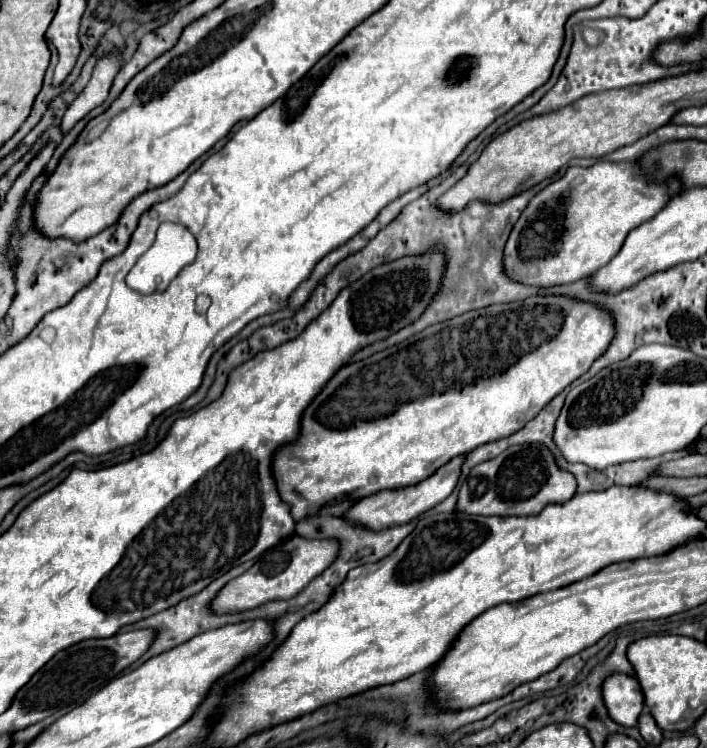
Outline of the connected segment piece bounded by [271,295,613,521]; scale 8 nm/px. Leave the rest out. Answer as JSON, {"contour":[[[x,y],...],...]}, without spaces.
{"contour":[[[537,295],[537,297],[529,297],[525,301],[489,305],[489,307],[477,309],[477,311],[463,313],[463,315],[453,317],[449,321],[431,325],[431,327],[423,329],[421,333],[417,333],[417,335],[413,335],[413,337],[409,337],[409,339],[405,339],[405,341],[401,341],[385,351],[379,351],[363,361],[347,363],[327,381],[327,385],[321,389],[321,393],[303,411],[299,437],[293,443],[281,445],[273,453],[271,471],[273,471],[275,483],[277,483],[279,497],[281,497],[281,501],[285,501],[291,507],[291,517],[295,521],[299,521],[299,519],[317,515],[321,509],[343,503],[343,501],[359,501],[367,495],[373,495],[373,493],[379,493],[385,489],[403,489],[409,485],[417,485],[417,483],[425,481],[427,477],[431,477],[441,465],[445,465],[453,457],[467,455],[469,451],[473,451],[479,445],[509,437],[517,429],[521,429],[525,423],[529,423],[557,393],[561,393],[571,381],[575,381],[577,377],[587,373],[591,363],[597,357],[601,357],[601,353],[605,353],[611,339],[613,339],[613,317],[609,317],[609,313],[601,313],[601,309],[597,309],[595,305],[575,301],[569,297],[539,297]]]}

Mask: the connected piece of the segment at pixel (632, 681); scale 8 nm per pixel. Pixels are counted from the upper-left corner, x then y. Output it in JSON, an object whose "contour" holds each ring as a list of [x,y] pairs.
{"contour":[[[625,673],[609,675],[601,685],[601,697],[613,721],[623,727],[635,727],[643,709],[643,693],[635,677]]]}

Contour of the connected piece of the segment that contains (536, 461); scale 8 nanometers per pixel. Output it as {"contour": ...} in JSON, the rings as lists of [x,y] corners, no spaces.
{"contour":[[[513,445],[503,451],[499,457],[479,463],[471,469],[469,477],[463,481],[457,507],[459,513],[469,515],[499,515],[499,517],[521,517],[521,515],[537,515],[543,507],[551,503],[565,503],[575,495],[577,483],[571,473],[557,469],[553,463],[553,455],[547,447],[541,445]]]}

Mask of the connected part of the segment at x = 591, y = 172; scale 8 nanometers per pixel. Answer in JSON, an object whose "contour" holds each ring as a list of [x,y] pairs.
{"contour":[[[597,161],[591,167],[569,167],[561,179],[549,183],[543,191],[539,191],[527,205],[525,213],[519,217],[517,225],[513,227],[505,243],[503,271],[509,279],[517,283],[543,289],[585,279],[603,265],[607,265],[611,257],[615,257],[631,229],[641,225],[641,221],[655,217],[655,213],[659,213],[661,207],[665,207],[665,203],[679,193],[681,187],[677,179],[669,179],[659,185],[647,183],[641,175],[639,163],[635,161],[627,163]]]}

